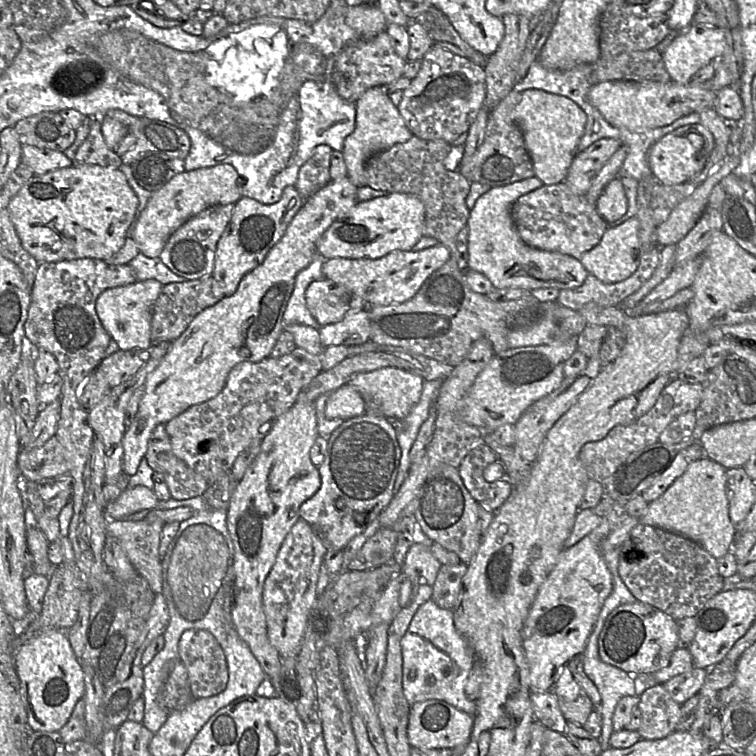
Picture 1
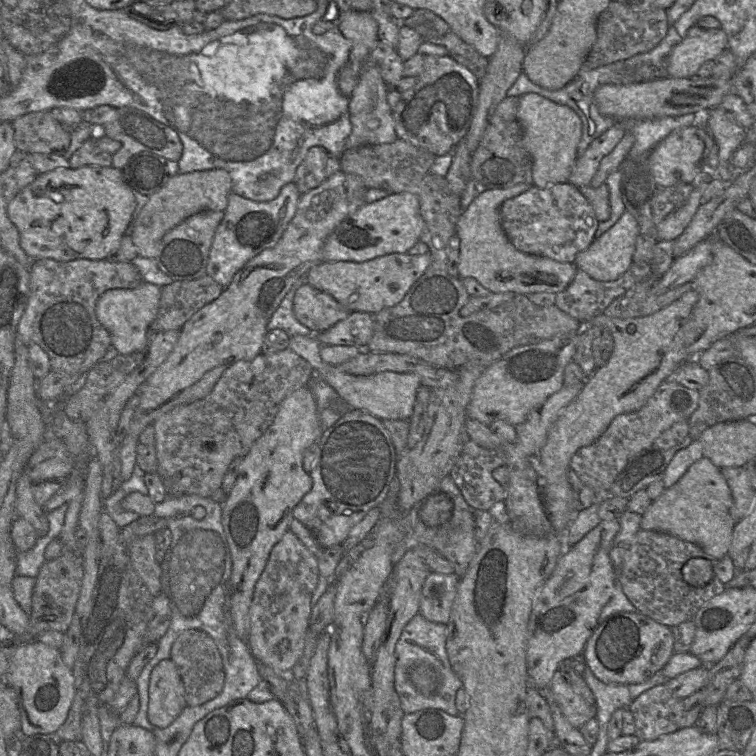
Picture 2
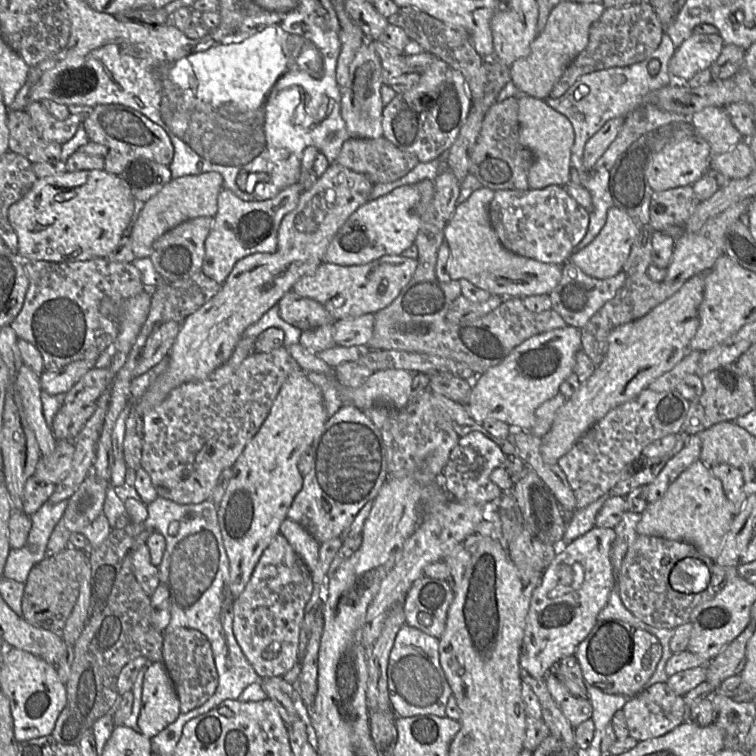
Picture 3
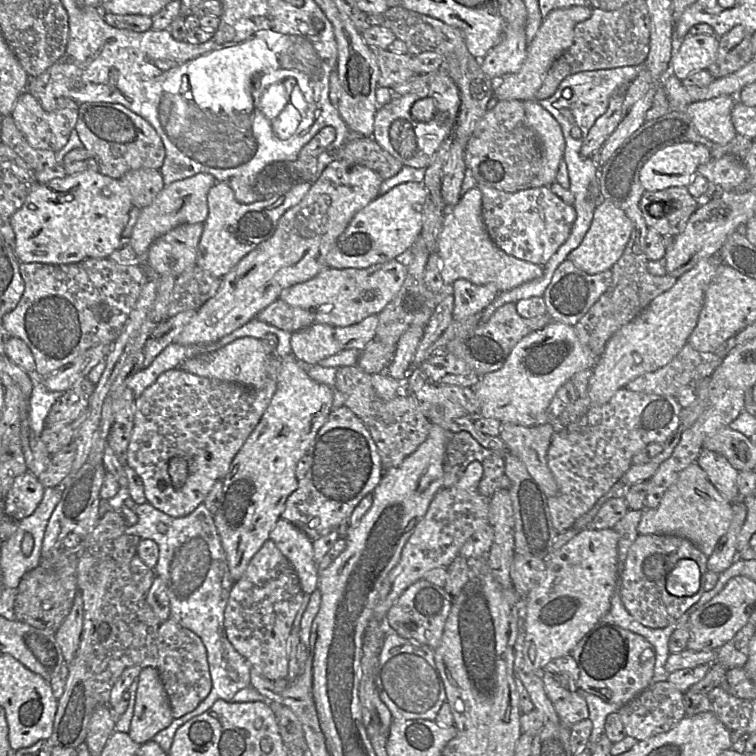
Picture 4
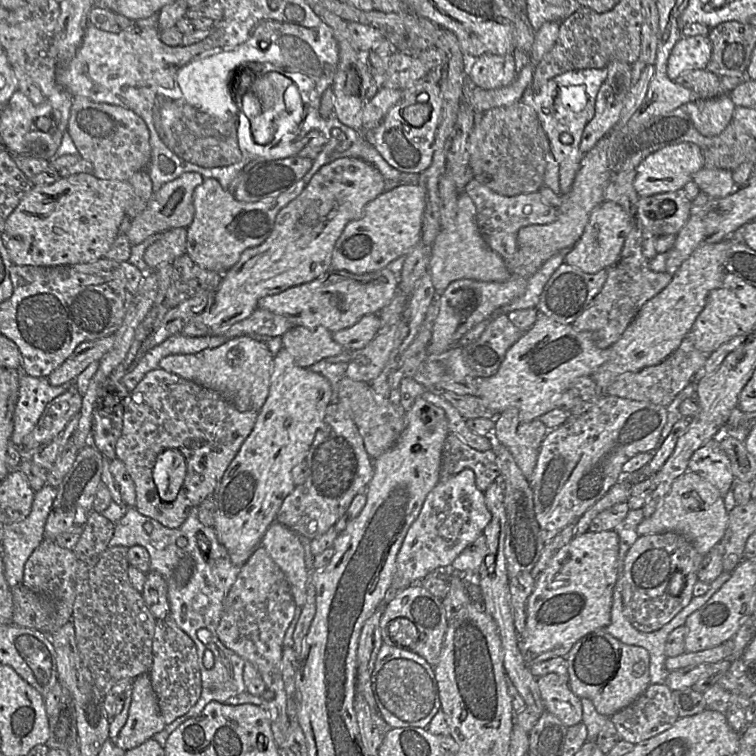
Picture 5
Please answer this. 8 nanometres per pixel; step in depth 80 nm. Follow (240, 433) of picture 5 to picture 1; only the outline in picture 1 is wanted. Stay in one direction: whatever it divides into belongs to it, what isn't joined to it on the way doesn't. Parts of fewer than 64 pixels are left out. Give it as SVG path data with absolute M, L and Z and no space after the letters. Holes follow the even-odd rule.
M296 347L289 354L259 362L242 362L228 374L222 391L212 399L193 405L165 424L174 455L205 478L212 485L218 477L231 471L235 459L254 441L261 441L278 418L295 403L300 391L322 371L322 356Z

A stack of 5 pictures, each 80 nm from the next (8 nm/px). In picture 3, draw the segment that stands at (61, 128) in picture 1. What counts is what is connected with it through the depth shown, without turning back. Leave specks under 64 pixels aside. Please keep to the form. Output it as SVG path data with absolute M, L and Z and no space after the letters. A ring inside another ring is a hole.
M8 111L9 150L32 164L60 160L62 145L39 137L30 116L25 111Z

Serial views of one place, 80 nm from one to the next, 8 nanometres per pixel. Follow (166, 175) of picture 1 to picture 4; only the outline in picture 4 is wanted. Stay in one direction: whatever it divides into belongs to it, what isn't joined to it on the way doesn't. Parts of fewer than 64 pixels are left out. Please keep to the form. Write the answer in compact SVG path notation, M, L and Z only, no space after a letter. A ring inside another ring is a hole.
M156 169L132 170L119 180L128 188L132 205L139 209L150 205L166 186L160 171Z

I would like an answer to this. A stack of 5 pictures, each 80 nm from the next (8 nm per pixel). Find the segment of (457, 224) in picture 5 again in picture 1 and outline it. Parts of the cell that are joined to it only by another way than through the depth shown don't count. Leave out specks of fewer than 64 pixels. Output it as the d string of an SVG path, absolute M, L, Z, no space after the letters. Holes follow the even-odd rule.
M533 176L512 184L493 187L481 195L470 210L467 227L468 268L484 274L495 288L556 288L559 291L581 286L589 275L580 259L527 245L520 237L511 216L513 204L521 196L544 184Z

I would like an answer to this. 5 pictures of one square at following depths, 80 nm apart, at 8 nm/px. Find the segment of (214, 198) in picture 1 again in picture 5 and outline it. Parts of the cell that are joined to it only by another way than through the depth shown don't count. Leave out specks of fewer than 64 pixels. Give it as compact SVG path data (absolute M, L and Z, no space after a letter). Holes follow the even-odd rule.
M186 172L175 180L166 183L151 198L144 211L132 219L127 237L132 246L137 245L148 237L173 228L187 228L194 218L193 193L203 183L204 177L196 172Z

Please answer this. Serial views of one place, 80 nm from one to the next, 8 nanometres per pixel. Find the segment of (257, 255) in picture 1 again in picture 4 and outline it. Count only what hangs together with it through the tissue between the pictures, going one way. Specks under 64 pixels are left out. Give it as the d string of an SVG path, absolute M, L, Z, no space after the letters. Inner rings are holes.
M217 181L207 195L209 212L198 244L197 265L222 279L243 257L274 234L280 217L301 201L311 185L311 182L301 182L282 195L243 204L235 199L233 190L226 183Z

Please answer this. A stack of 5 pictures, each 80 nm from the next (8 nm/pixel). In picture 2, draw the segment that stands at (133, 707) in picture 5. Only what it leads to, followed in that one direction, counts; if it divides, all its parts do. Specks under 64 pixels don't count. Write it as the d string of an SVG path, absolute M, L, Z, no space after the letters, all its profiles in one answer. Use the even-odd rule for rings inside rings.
M171 659L161 660L149 680L149 722L155 728L166 728L186 706L185 688L177 666Z

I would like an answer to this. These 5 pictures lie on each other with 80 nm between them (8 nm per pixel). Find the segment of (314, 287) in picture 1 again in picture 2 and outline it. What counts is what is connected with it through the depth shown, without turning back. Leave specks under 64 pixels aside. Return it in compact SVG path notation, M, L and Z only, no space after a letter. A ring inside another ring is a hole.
M303 283L296 290L293 312L297 320L314 333L328 330L350 314L350 311L330 294L308 283Z

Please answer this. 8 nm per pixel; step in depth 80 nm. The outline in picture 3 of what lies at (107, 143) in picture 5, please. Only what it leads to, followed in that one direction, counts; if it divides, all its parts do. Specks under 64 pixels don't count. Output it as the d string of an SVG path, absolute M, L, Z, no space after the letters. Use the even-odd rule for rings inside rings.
M103 104L92 107L90 114L81 122L90 142L108 149L104 157L104 171L119 176L126 166L140 158L169 165L174 156L174 147L167 132L145 115L128 106Z

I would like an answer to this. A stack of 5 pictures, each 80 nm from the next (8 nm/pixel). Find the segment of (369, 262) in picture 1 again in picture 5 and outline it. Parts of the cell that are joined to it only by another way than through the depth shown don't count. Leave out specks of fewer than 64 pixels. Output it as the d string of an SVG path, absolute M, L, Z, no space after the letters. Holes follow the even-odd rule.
M387 267L365 274L329 269L317 279L258 301L257 309L285 316L294 327L325 327L331 333L355 325L363 316L378 314L398 292L398 278Z

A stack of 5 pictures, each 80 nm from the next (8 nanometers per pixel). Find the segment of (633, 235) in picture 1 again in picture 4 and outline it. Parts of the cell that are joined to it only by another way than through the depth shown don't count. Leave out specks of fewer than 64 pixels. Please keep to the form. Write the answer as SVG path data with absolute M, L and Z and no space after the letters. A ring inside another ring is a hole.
M602 200L594 210L591 226L581 244L568 256L578 268L589 275L611 270L622 256L632 232L632 223L625 212L608 200Z

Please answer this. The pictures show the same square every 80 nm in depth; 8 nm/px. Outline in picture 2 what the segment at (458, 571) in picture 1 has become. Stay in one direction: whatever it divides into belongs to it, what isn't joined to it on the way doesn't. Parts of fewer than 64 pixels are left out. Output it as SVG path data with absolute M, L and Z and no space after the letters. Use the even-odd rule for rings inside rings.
M430 573L421 589L418 613L431 622L447 624L460 580L455 573Z

